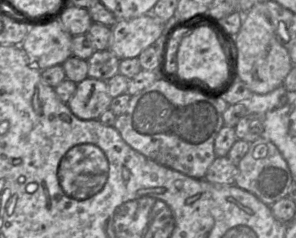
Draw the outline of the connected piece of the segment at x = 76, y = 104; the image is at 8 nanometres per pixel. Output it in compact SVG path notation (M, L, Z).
M87 77L77 84L67 105L77 118L94 120L109 109L112 99L106 81Z

